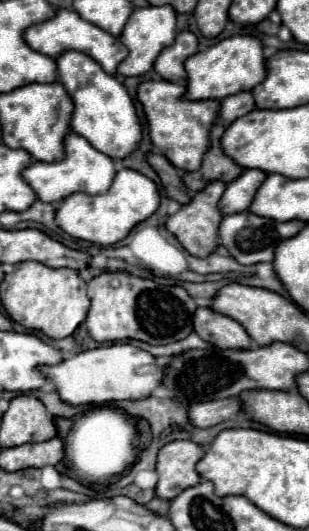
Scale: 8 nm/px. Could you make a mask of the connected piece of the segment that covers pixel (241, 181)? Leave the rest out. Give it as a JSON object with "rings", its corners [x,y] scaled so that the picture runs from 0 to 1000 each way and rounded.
{"rings":[[[835,318],[783,322],[783,330],[770,337],[757,337],[751,345],[731,348],[731,360],[706,382],[712,401],[744,405],[744,401],[796,397],[822,375],[828,356],[854,341],[854,333],[861,333],[861,326],[835,322]]]}

